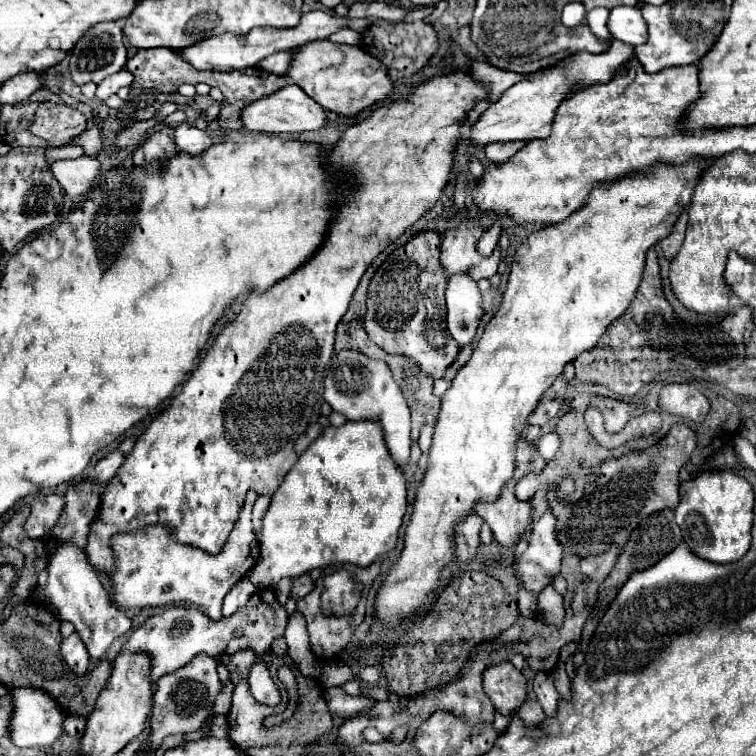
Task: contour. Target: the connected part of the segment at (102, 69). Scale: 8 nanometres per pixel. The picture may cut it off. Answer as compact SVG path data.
M123 20L115 22L99 22L79 38L79 42L71 50L71 78L75 84L85 84L85 82L101 82L105 76L119 72L127 62L127 44L123 36Z

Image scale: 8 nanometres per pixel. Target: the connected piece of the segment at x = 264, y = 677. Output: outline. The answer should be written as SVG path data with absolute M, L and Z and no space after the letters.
M263 660L255 662L253 668L251 668L251 674L249 674L249 686L251 686L251 692L255 696L257 702L261 704L267 704L267 706L277 706L281 702L281 694L279 694L279 688L275 686L275 682L271 680L269 676L269 670L267 666L263 664Z

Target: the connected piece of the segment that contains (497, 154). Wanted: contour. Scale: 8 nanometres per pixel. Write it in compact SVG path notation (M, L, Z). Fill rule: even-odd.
M495 142L495 144L487 144L485 146L485 156L491 162L507 162L523 146L525 146L523 142Z

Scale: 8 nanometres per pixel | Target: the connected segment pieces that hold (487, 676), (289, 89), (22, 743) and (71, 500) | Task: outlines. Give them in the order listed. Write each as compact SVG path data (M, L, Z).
M509 662L489 666L483 672L483 688L495 710L503 716L515 714L527 700L527 678Z
M291 84L271 94L271 98L261 98L259 102L251 102L251 106L245 106L241 114L241 122L247 130L253 132L269 132L269 134L311 132L325 124L325 110L313 98L309 98L299 86Z
M25 686L25 688L13 688L11 690L13 696L13 716L11 716L11 742L19 748L27 748L27 746L37 746L37 748L47 748L51 746L61 734L61 722L65 718L65 712L61 706L57 706L57 702L45 692L45 690L35 690L33 686Z
M81 482L77 486L71 486L65 494L65 510L57 522L57 526L51 530L51 538L57 542L71 542L77 546L85 546L89 526L97 516L99 508L99 488L89 482Z

